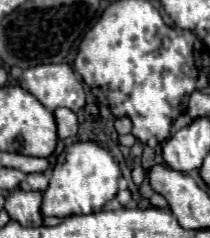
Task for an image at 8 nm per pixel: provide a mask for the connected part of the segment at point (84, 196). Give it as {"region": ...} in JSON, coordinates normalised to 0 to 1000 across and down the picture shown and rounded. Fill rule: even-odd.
{"region":[[[371,592],[286,651],[286,668],[248,718],[238,777],[210,803],[200,903],[295,920],[295,912],[333,912],[333,903],[457,895],[457,887],[495,878],[495,861],[552,828],[562,744],[571,744],[571,702],[495,618],[476,618],[438,592]]]}

